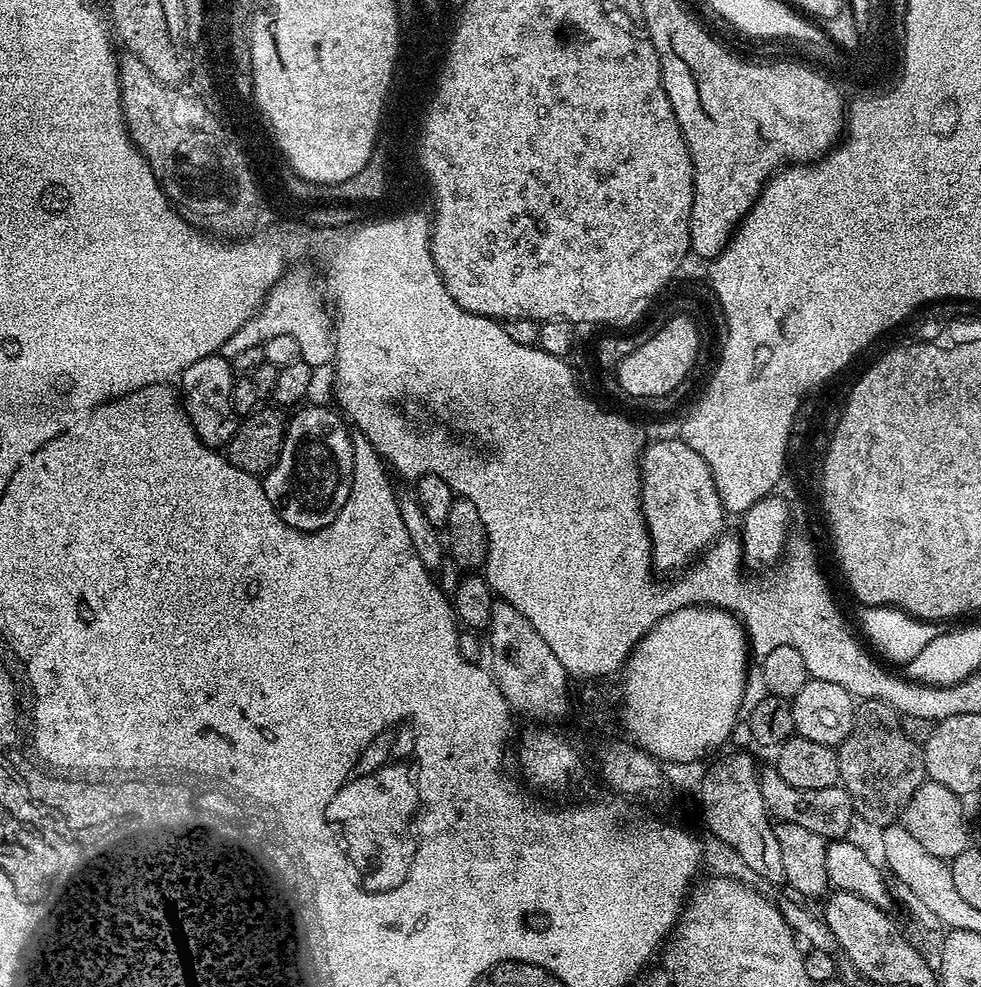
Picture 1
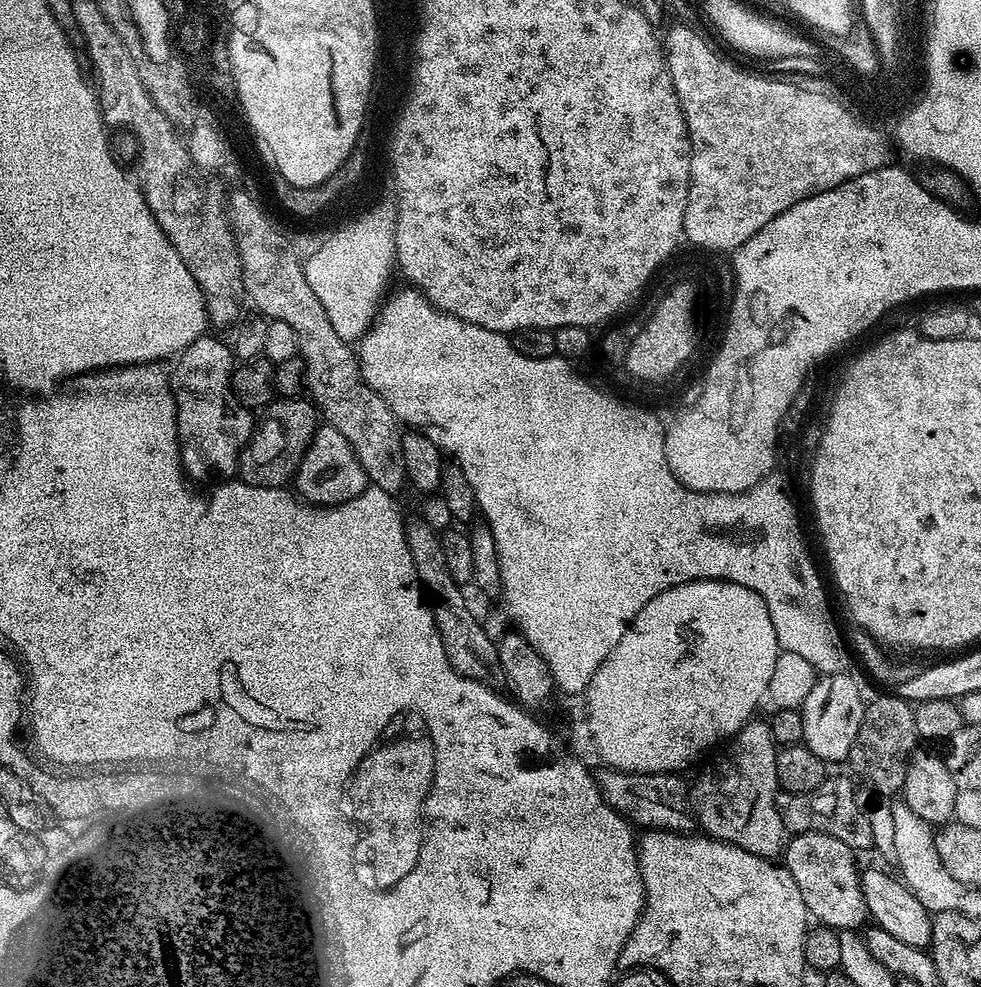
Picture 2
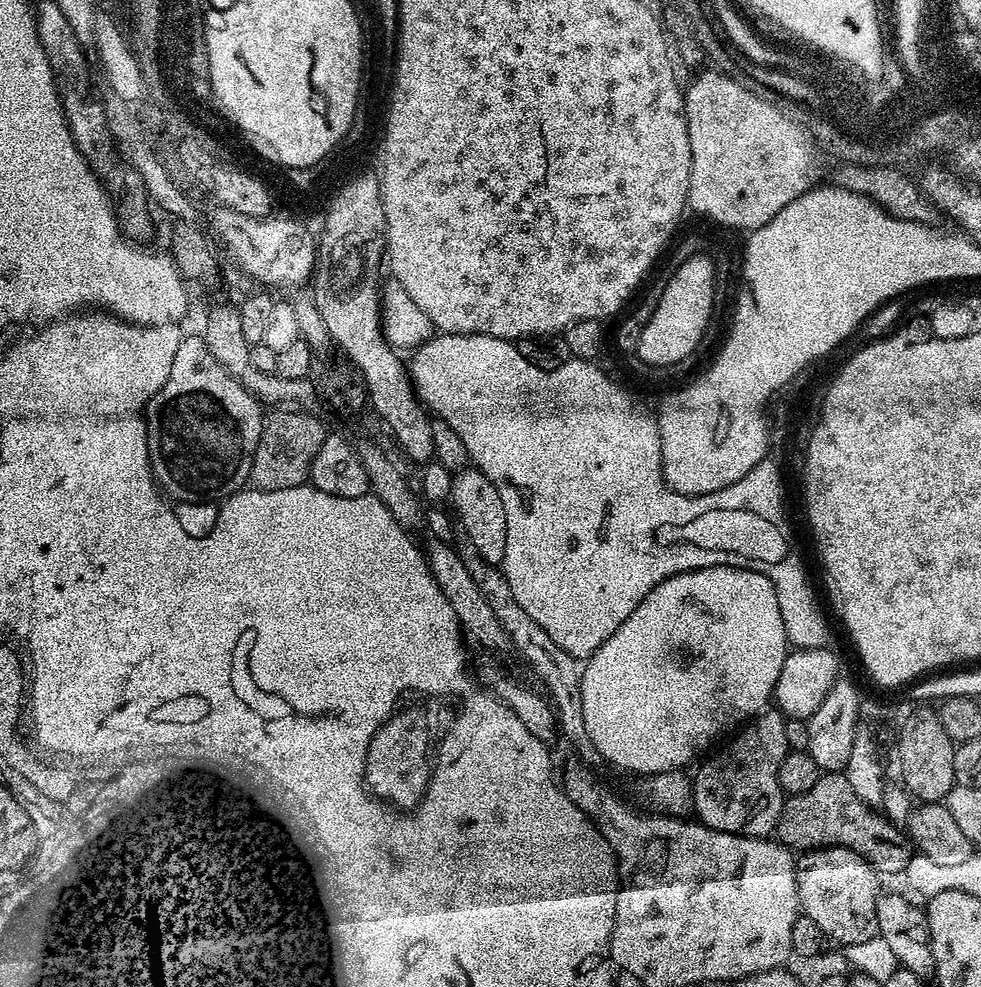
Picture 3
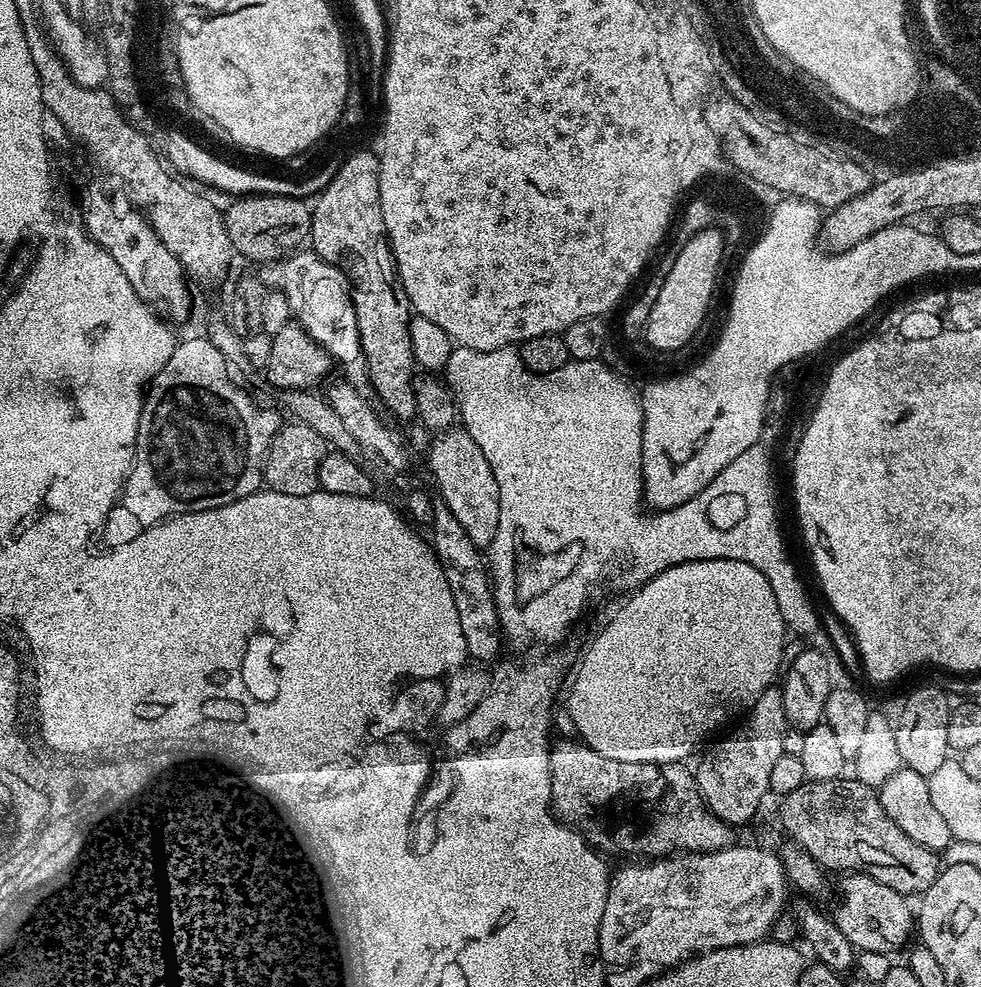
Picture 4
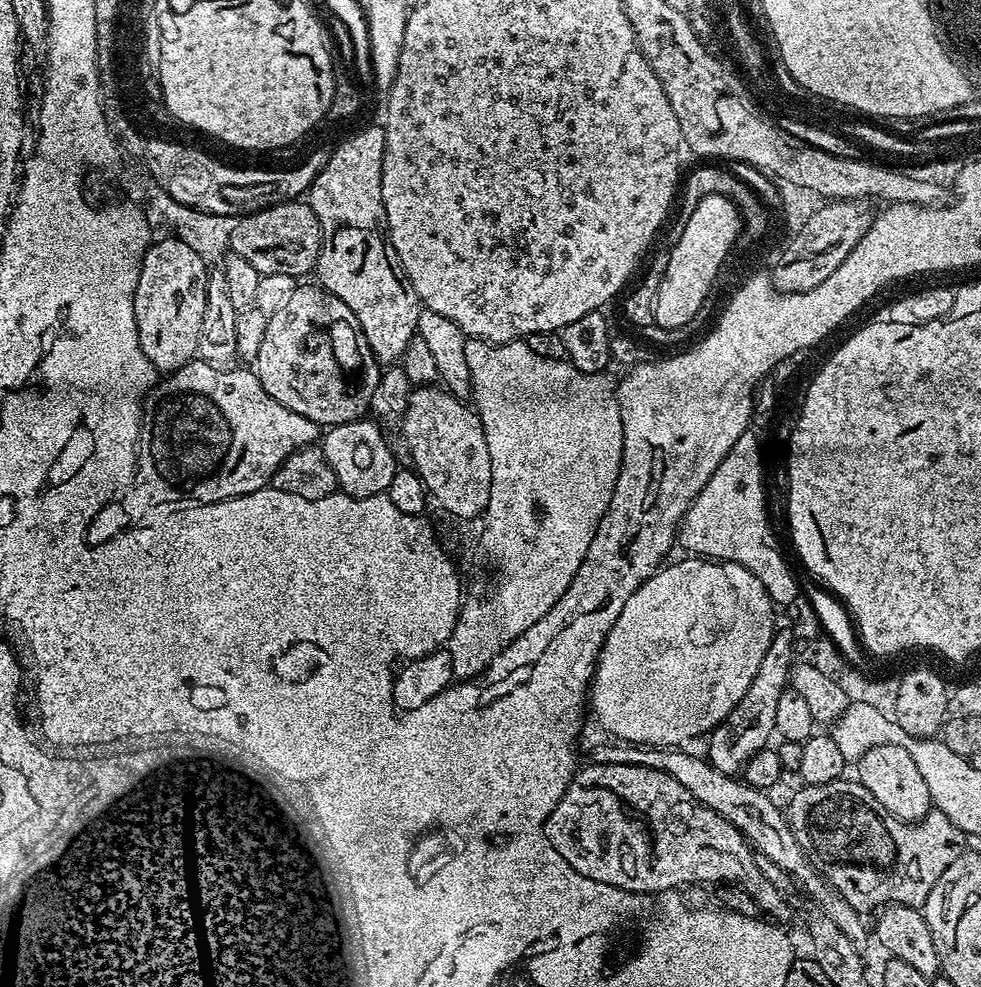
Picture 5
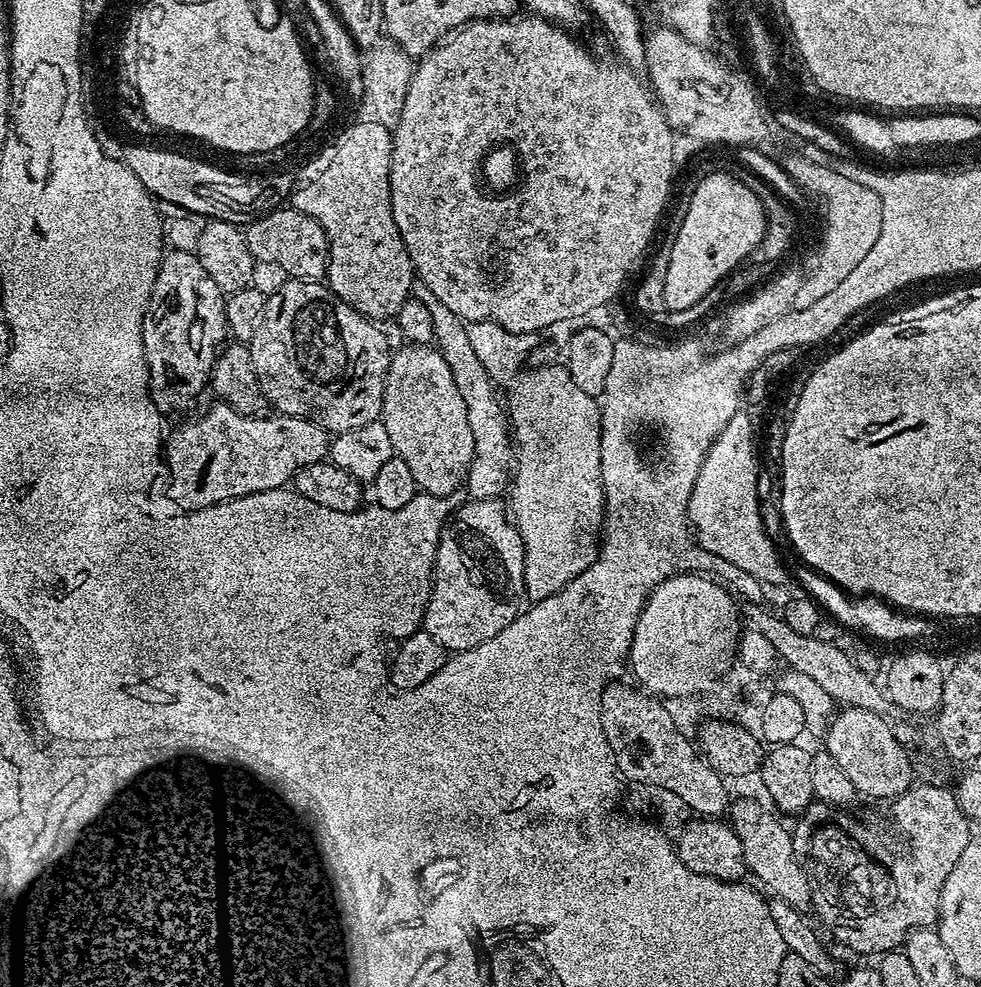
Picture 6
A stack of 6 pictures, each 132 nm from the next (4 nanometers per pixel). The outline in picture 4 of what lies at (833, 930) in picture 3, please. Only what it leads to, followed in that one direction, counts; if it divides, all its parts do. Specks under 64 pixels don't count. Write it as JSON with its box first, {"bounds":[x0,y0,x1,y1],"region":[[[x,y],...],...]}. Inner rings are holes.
{"bounds":[834,872,914,954],"region":[[[849,872],[841,875],[840,901],[836,904],[834,919],[838,930],[846,934],[846,938],[852,943],[853,948],[860,952],[887,952],[896,954],[900,947],[903,949],[909,943],[908,939],[914,936],[914,908],[908,905],[909,897],[898,890],[890,890],[890,886],[882,886],[874,878],[870,878],[864,872]]]}

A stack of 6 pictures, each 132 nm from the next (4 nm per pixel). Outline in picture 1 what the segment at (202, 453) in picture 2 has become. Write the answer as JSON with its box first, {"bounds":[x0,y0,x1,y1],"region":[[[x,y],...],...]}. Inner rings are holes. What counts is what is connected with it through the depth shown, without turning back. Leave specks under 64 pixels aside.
{"bounds":[178,354,238,445],"region":[[[219,354],[198,358],[194,366],[186,366],[186,370],[178,377],[178,395],[184,405],[184,412],[188,415],[196,437],[203,444],[227,445],[228,439],[238,427],[232,411],[233,379],[230,360]]]}

